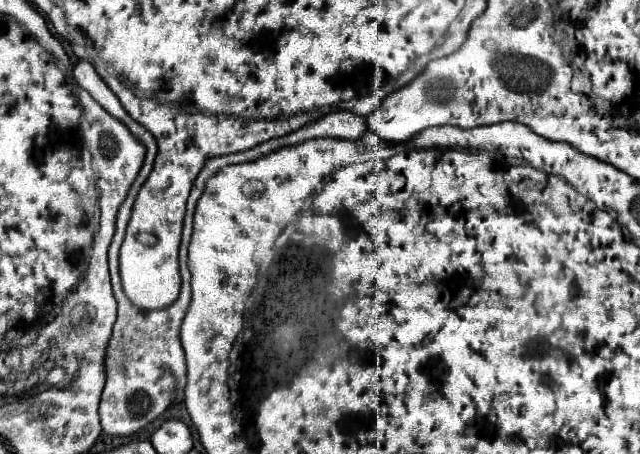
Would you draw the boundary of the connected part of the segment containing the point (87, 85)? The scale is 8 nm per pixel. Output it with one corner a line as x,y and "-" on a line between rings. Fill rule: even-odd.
85,60
77,62
77,66
73,70
73,76
75,76
75,80
77,80
77,84
81,88
85,88
111,116
115,116
117,120
121,120
129,128
129,132
147,148
147,130
141,124
137,124
123,110
119,98
115,98
115,94
109,90
109,86
99,78
99,74
95,74
95,68
89,62
85,62

